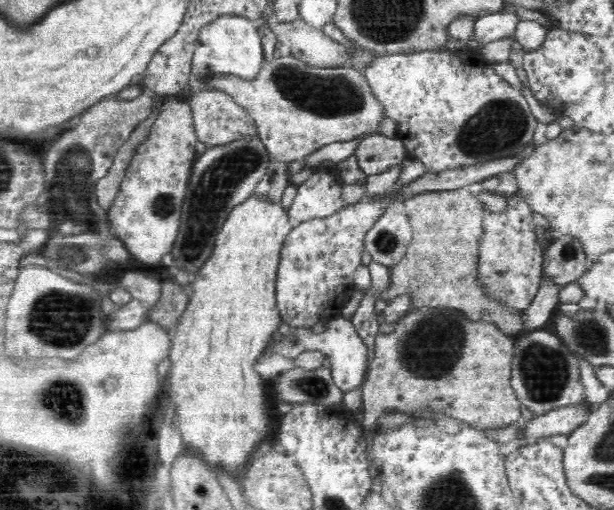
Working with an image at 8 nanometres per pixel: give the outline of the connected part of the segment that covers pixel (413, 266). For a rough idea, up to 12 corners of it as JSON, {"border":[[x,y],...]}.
{"border":[[466,188],[404,199],[413,234],[386,302],[525,330],[475,286],[485,205]]}

